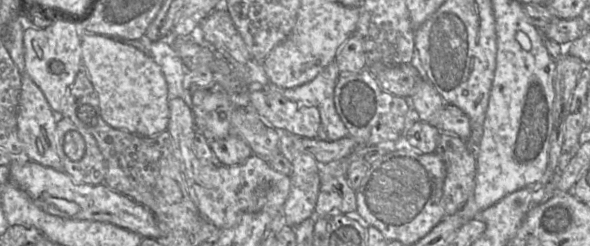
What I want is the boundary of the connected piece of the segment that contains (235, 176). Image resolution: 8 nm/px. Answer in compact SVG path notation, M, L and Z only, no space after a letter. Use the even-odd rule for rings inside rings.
M176 97L169 100L169 109L167 130L181 158L189 196L204 219L221 230L236 225L247 213L282 213L282 207L290 193L289 176L274 170L265 158L256 154L235 166L201 161L194 151L193 139L196 128L190 105L184 98Z

